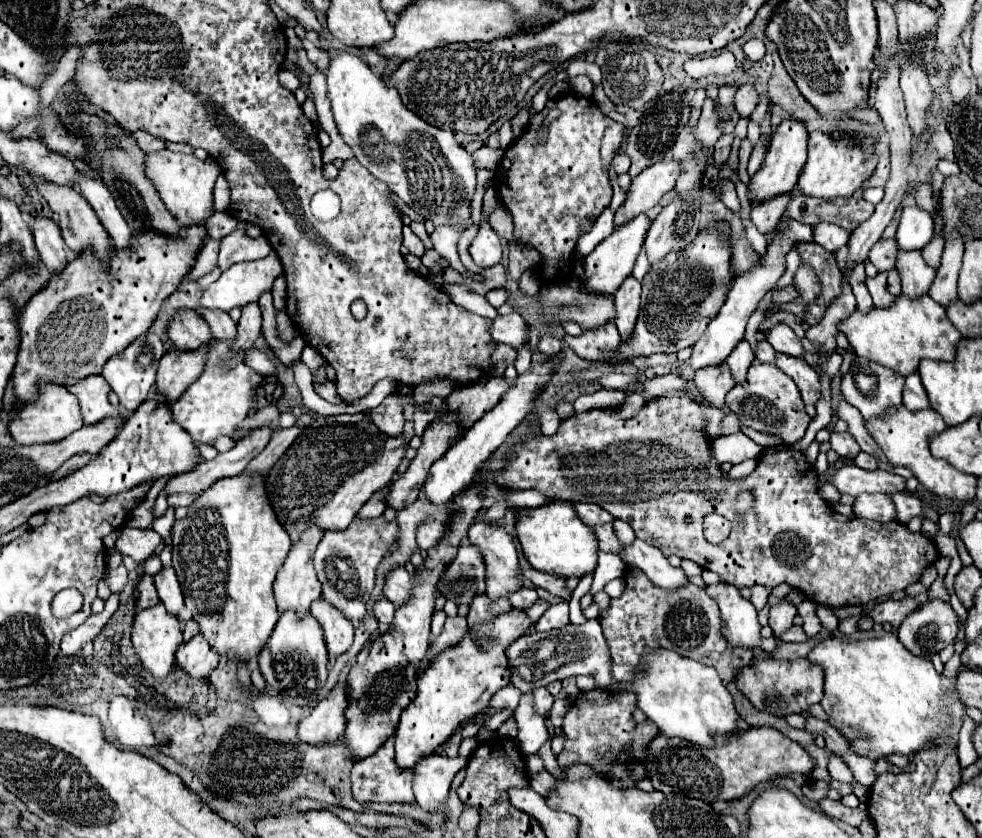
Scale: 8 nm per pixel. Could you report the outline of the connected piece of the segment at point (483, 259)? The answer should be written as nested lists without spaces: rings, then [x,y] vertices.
[[[485,224],[477,232],[475,240],[469,246],[469,254],[471,254],[473,262],[479,268],[491,268],[491,266],[499,264],[501,262],[501,252],[503,252],[501,240],[499,240],[499,236],[493,232],[493,228],[489,224]]]

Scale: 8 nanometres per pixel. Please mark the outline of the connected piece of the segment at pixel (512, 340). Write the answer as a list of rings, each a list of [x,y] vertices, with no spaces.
[[[509,314],[509,316],[497,316],[491,326],[491,334],[495,340],[509,344],[513,348],[521,348],[529,344],[529,326],[521,314]]]

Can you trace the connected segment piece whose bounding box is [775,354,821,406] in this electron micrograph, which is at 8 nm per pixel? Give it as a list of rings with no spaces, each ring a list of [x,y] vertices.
[[[777,354],[775,364],[795,380],[795,384],[801,390],[803,402],[815,406],[821,400],[821,382],[819,382],[819,374],[801,358],[793,358],[787,354]]]

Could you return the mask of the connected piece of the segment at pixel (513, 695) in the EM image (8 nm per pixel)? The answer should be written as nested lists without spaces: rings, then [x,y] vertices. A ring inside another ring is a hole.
[[[505,686],[501,688],[493,698],[491,698],[491,708],[495,710],[515,710],[519,706],[519,700],[521,700],[521,692],[515,688],[515,686]]]

